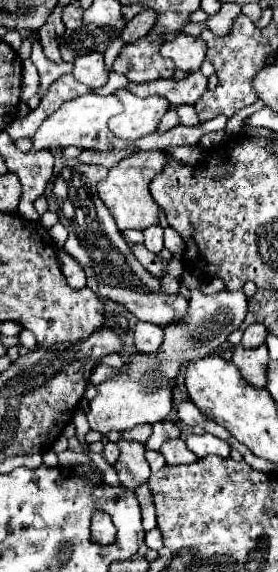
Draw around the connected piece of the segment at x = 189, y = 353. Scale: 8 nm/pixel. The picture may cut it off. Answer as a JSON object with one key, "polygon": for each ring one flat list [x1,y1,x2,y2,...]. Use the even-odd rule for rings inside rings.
{"polygon":[[200,289,190,291,190,311,184,323,168,325,164,329,164,343,158,353,138,353,128,365,126,373,98,385,98,395,90,401,88,423,92,431,102,435,110,431,126,431,140,423,162,421,172,411,172,389,178,369,196,357,216,351,232,331,236,331,248,313,248,297,242,291,220,291,206,295]]}

